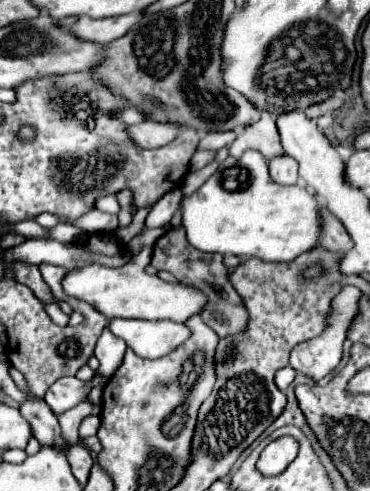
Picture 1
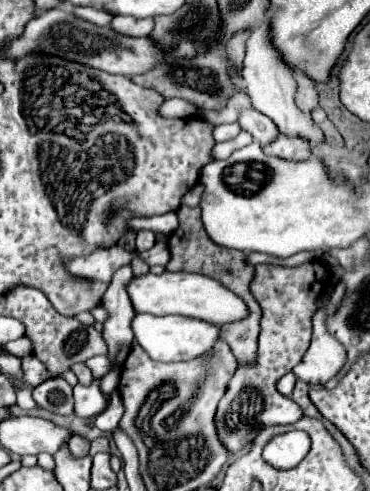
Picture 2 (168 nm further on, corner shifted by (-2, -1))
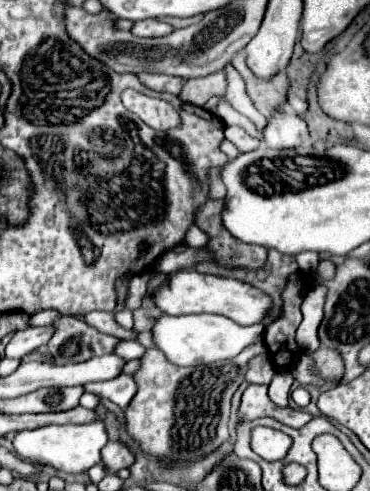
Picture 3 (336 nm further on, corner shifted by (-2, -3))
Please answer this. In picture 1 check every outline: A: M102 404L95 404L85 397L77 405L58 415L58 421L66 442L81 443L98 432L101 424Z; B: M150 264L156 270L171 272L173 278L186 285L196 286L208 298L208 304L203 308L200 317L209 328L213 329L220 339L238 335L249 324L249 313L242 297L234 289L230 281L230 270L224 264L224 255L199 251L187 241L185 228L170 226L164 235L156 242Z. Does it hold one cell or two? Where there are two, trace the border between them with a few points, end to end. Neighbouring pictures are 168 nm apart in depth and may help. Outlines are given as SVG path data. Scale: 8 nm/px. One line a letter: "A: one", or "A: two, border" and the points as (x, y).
A: two, border (99, 416), (89, 415), (78, 425), (77, 436), (80, 442)
B: one

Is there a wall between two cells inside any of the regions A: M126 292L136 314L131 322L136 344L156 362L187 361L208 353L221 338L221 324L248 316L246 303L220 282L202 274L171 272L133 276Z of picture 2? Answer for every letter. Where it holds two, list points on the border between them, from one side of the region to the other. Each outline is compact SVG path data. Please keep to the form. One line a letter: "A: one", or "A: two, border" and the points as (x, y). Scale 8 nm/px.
A: two, border (136, 313), (145, 312), (152, 315), (179, 314), (219, 325)

